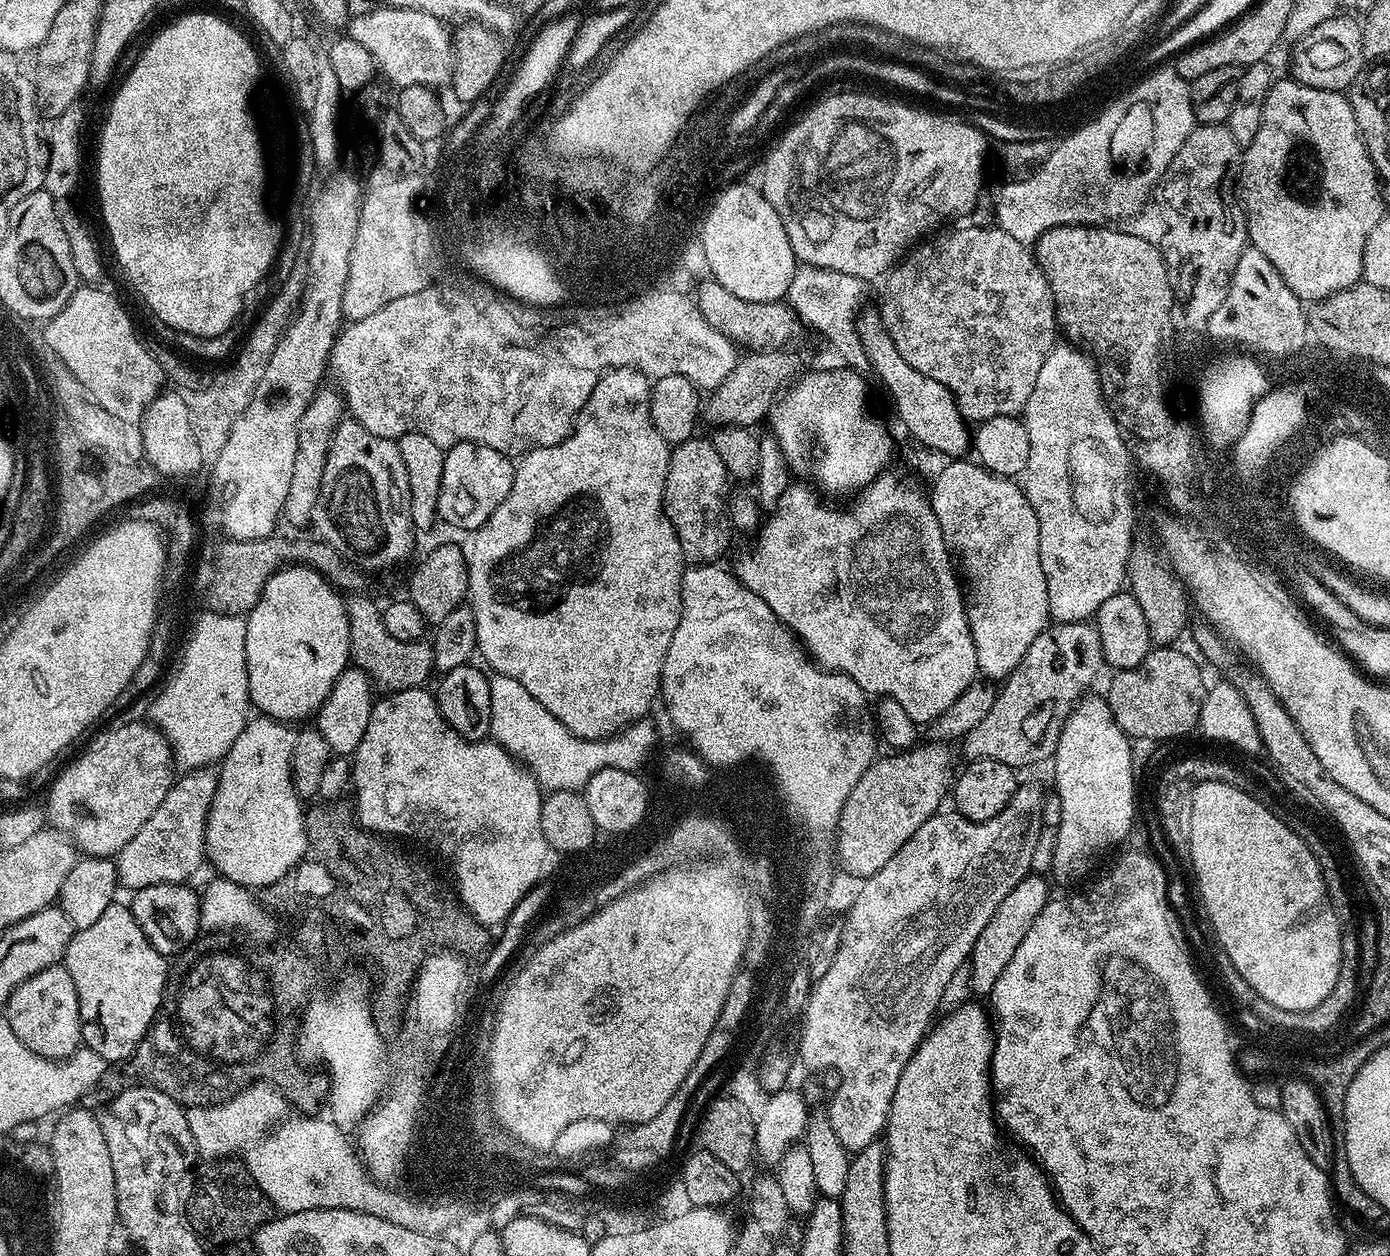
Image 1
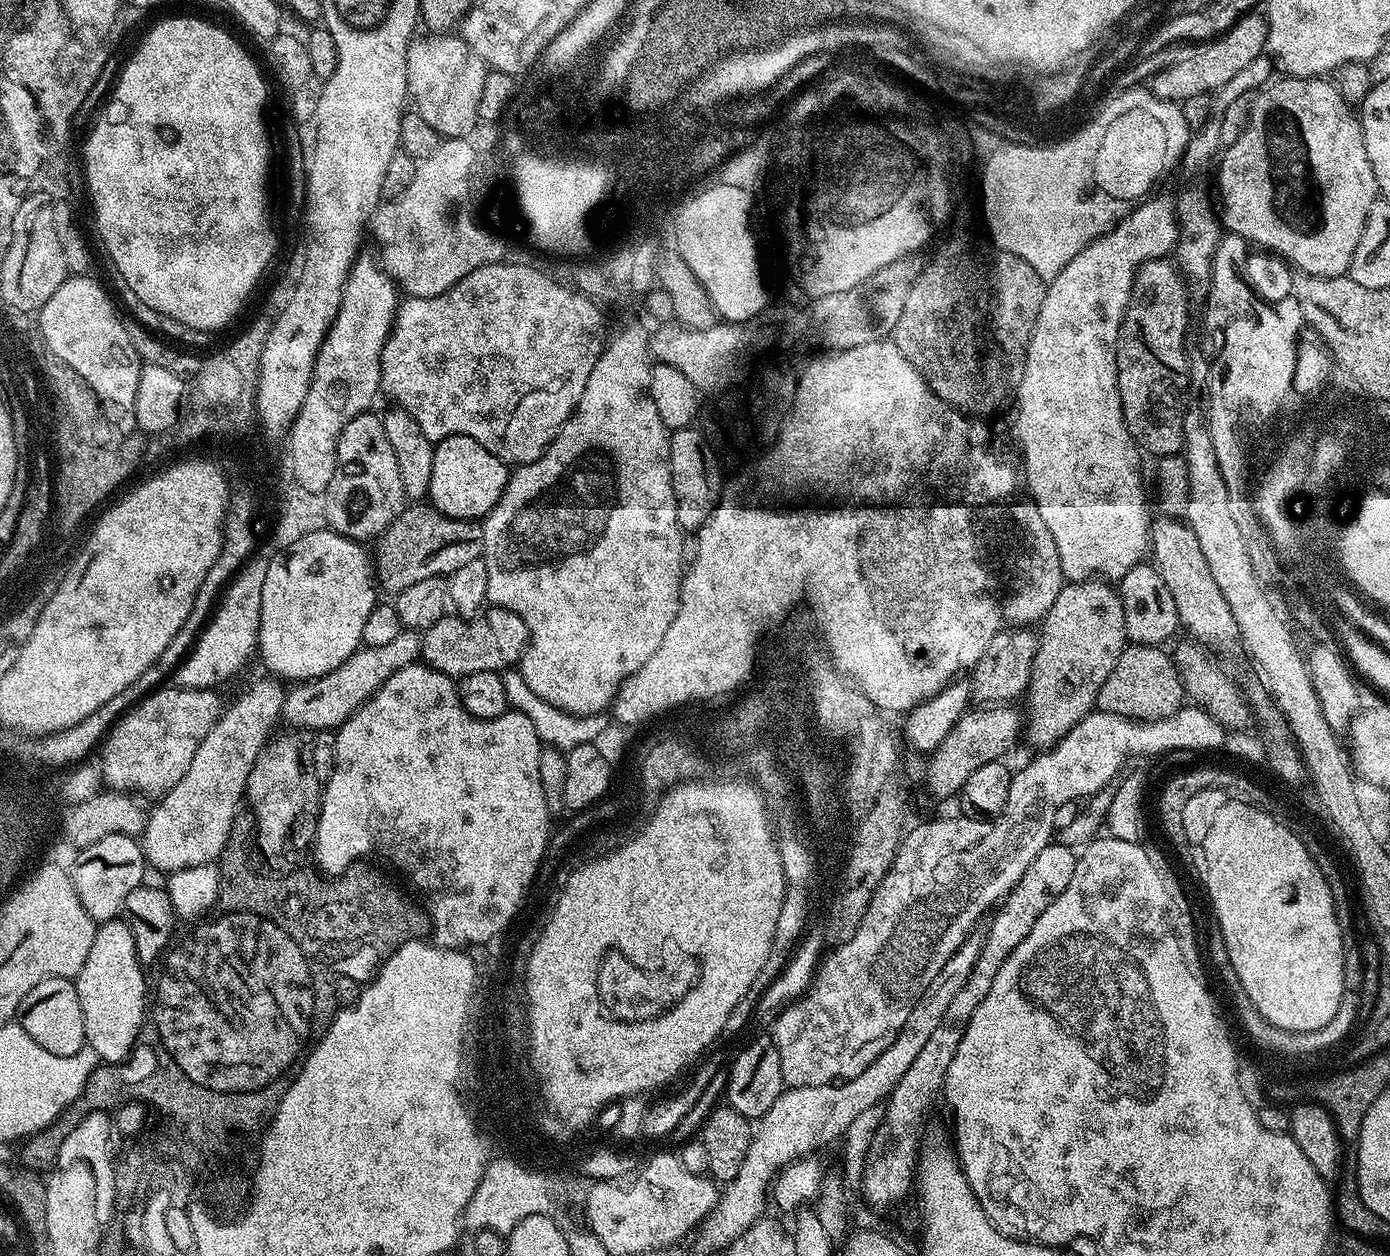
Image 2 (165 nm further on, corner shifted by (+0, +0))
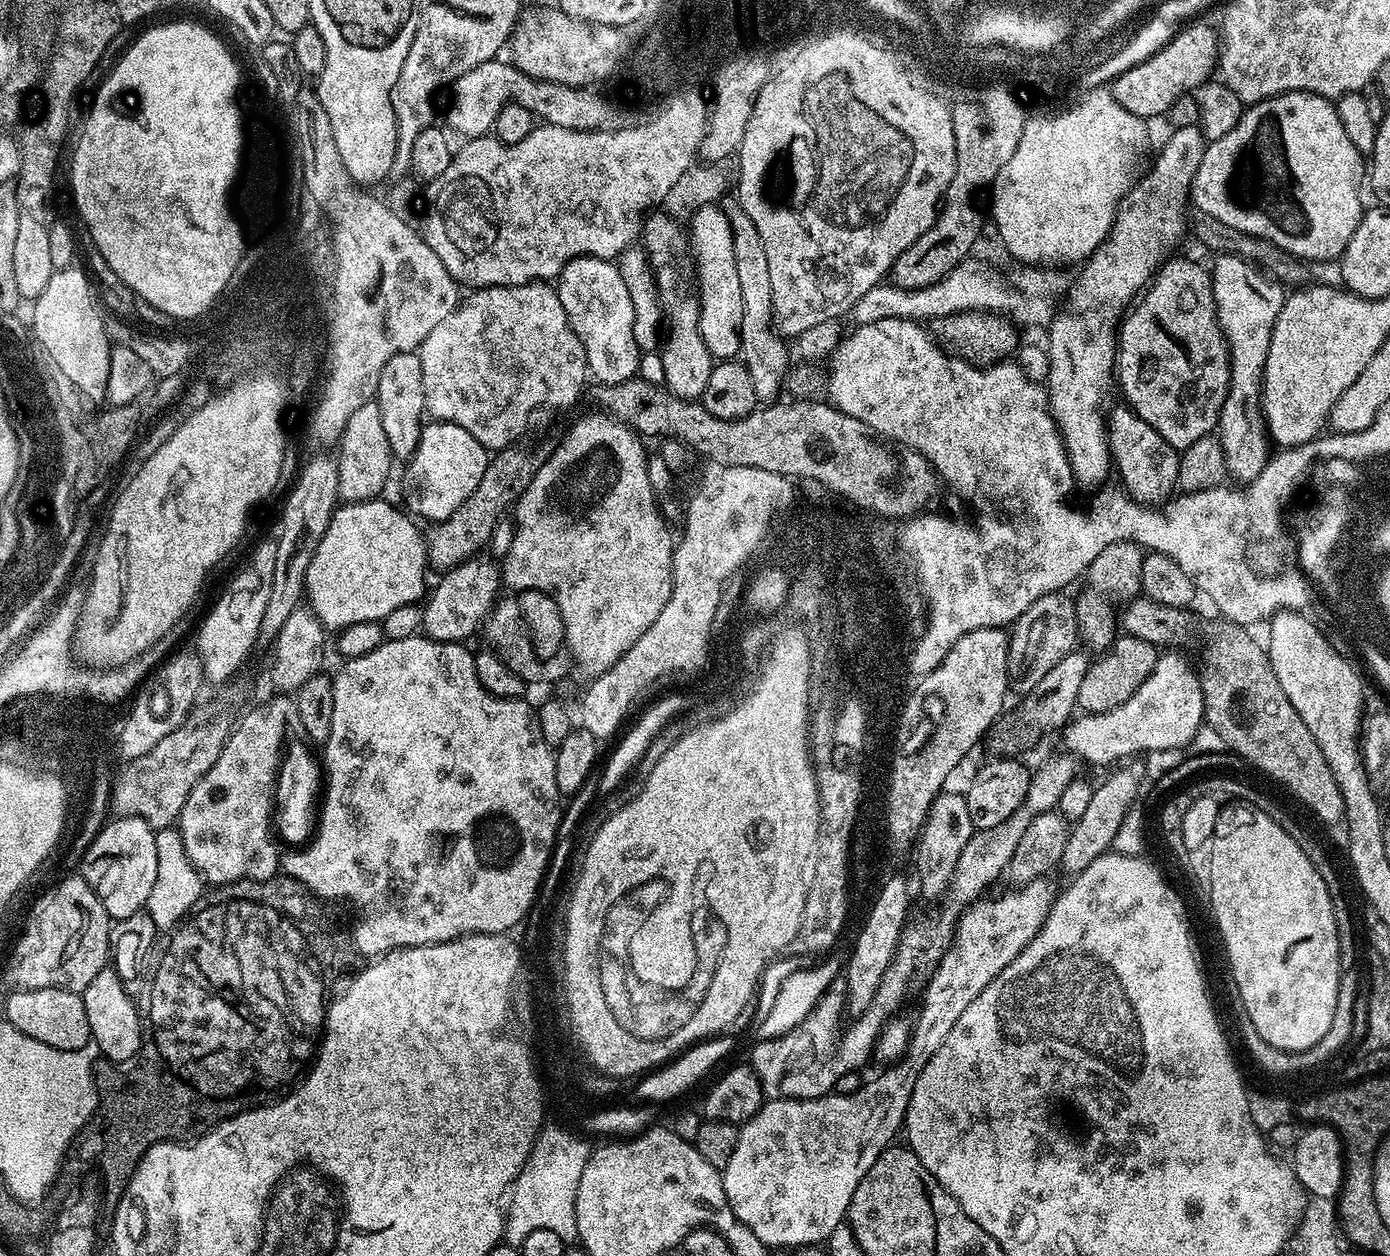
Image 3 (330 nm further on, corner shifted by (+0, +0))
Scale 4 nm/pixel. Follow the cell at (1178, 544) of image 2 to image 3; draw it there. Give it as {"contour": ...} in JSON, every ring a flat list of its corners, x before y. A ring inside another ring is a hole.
{"contour":[[1127,406,1116,408,1106,416,1106,427,1108,429,1108,448,1112,451,1112,463,1115,471,1120,471,1119,483,1124,490,1145,506,1160,506,1165,503,1177,491,1177,480,1179,478,1179,464,1181,453,1171,448,1138,414]]}

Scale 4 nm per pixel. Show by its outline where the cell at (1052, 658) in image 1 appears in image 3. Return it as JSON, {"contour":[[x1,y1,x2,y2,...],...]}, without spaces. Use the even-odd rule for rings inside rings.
{"contour":[[1123,540,1106,546,1106,550,1102,550,1102,554,1094,558,1086,573,1088,585,1081,590,1080,596,1075,597,1076,627,1083,643,1085,640,1086,643,1100,648,1096,650,1107,650,1112,647,1112,641,1118,635,1118,606,1141,595,1140,583,1145,555,1145,549,1139,544,1132,540]]}

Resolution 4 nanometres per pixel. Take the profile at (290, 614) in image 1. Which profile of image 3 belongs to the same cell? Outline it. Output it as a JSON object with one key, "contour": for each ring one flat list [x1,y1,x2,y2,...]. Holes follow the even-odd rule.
{"contour":[[384,498,375,500,359,500,357,504,341,503,337,507,335,514,330,518,330,526,326,526,326,534,322,534,322,542,318,542,318,550,314,550,314,558,310,558,310,570,306,570,306,578,304,579,304,591,307,601,310,603,312,612,320,619,320,623,328,630,339,630,346,626,354,626,354,622,370,622,375,620,382,622,386,618,386,614,390,614,390,610,398,610,398,606,406,606,407,604,417,603,425,595,424,592,424,571,429,571,428,563,428,546,426,536,423,531,416,529,417,521,413,519,407,511,395,508,392,504,387,504]]}

